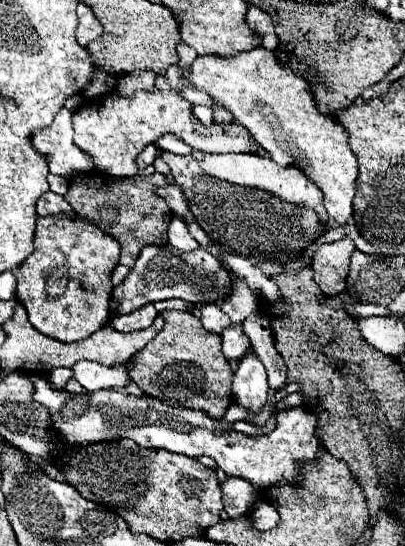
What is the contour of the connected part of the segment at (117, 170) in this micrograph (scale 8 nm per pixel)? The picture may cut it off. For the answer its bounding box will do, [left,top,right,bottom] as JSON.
[73,77,259,177]

